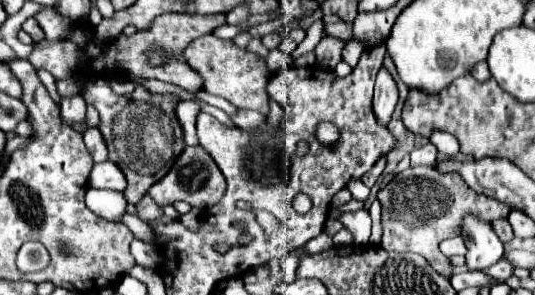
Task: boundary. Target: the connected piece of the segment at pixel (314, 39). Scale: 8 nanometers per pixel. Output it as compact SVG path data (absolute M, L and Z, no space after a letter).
M322 19L315 21L311 27L307 30L305 39L298 45L298 47L292 53L292 59L295 60L303 54L314 50L318 42L322 38L322 31L324 28L324 22Z

